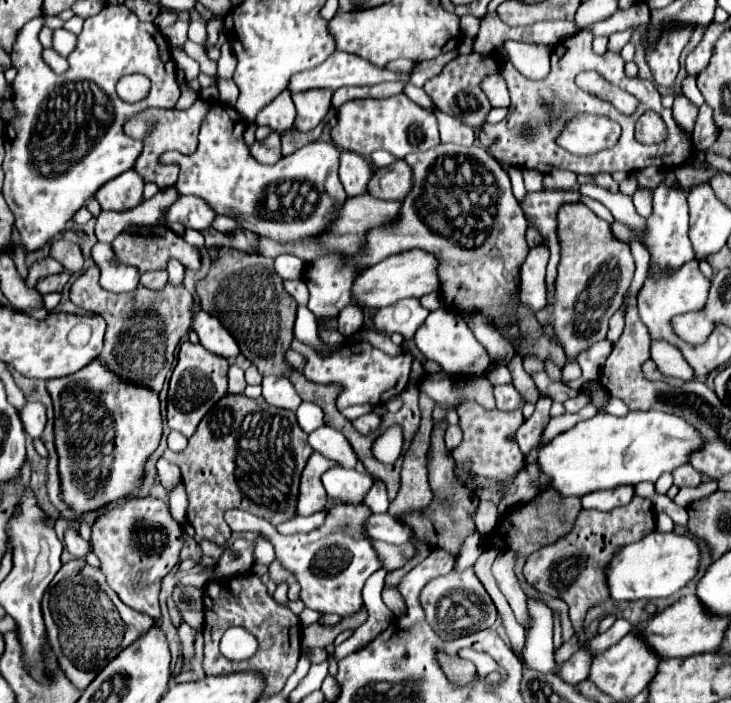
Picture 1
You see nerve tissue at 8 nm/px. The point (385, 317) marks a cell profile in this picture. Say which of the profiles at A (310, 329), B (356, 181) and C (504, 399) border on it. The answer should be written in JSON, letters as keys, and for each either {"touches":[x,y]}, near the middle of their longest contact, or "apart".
{"A":"apart","B":"apart","C":"apart"}

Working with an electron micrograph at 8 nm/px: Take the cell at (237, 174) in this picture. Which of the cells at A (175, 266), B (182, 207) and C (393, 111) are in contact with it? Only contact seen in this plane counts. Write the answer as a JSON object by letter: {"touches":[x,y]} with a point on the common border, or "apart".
{"A":"apart","B":{"touches":[203,200]},"C":{"touches":[337,146]}}

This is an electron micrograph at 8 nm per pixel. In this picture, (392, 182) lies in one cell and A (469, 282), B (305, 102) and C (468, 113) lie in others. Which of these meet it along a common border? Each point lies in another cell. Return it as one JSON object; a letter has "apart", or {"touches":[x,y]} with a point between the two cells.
{"A":{"touches":[412,177]},"B":"apart","C":"apart"}

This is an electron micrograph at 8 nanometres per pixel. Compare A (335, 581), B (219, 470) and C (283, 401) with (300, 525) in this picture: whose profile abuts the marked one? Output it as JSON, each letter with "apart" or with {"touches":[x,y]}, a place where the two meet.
{"A":{"touches":[289,534]},"B":{"touches":[286,520]},"C":"apart"}

